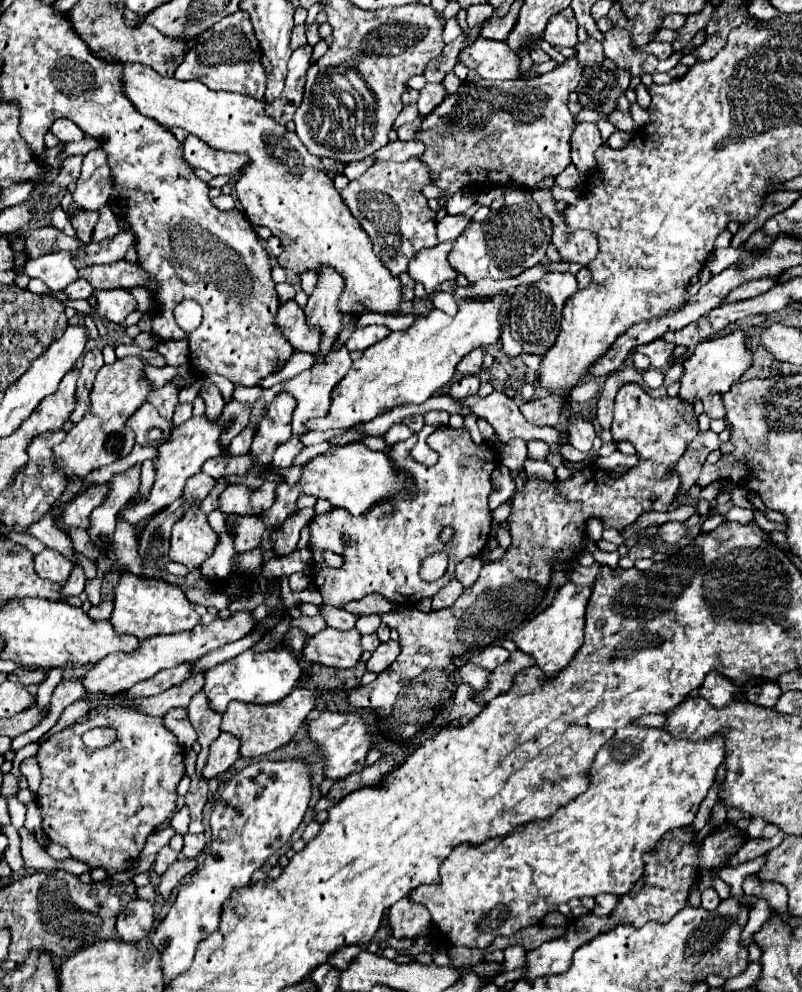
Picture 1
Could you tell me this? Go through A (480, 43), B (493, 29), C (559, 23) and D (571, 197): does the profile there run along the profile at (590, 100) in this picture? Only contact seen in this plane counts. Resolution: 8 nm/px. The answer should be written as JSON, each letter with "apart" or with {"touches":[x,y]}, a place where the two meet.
{"A":"apart","B":"apart","C":"apart","D":"apart"}

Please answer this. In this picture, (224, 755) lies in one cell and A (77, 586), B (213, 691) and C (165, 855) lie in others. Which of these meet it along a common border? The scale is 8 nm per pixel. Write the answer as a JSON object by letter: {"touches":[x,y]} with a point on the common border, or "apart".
{"A":"apart","B":"apart","C":"apart"}

